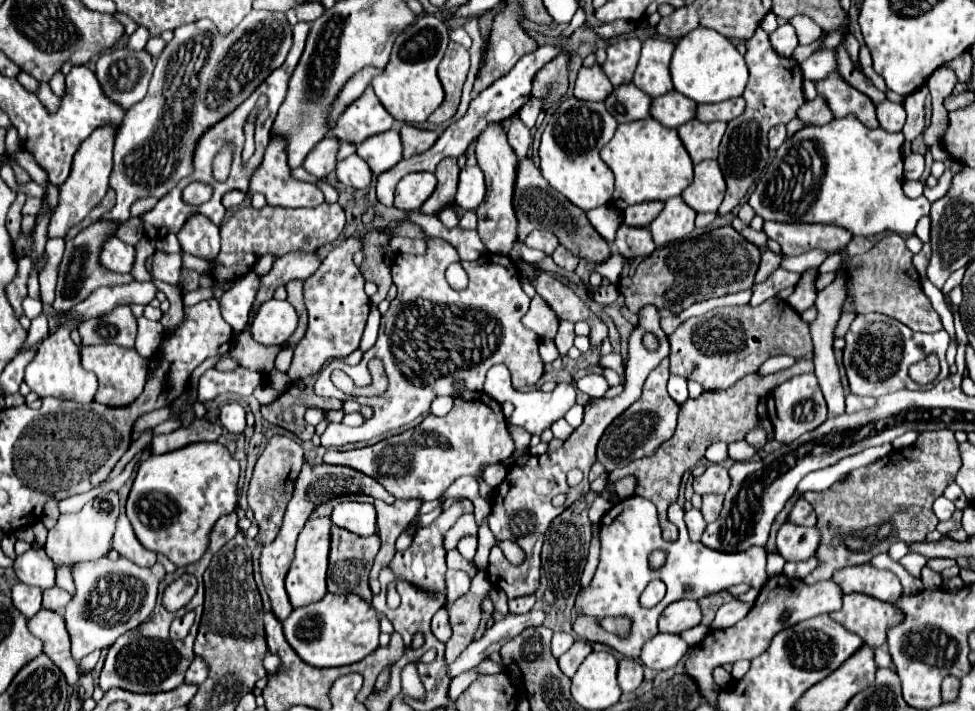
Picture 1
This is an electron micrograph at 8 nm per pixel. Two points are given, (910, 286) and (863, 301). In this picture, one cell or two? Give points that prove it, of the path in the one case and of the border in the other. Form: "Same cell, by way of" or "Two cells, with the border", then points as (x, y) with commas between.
Same cell, by way of (886, 290)

